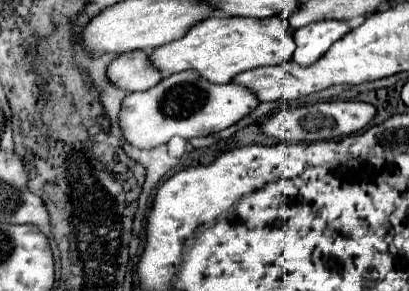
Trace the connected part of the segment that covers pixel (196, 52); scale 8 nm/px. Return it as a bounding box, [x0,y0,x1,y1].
[150,17,296,83]

